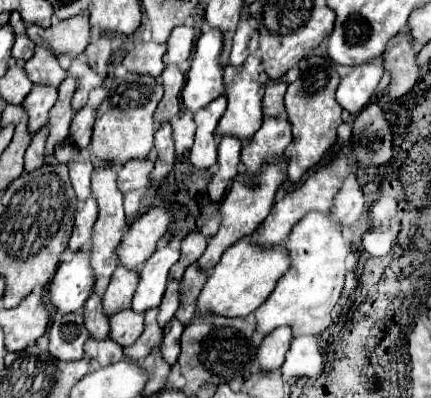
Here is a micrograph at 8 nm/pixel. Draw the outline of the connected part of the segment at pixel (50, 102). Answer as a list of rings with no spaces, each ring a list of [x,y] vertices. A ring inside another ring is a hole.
[[[36,85],[24,99],[24,107],[30,115],[30,133],[36,133],[44,123],[48,123],[48,113],[58,99],[58,89],[52,85]]]

